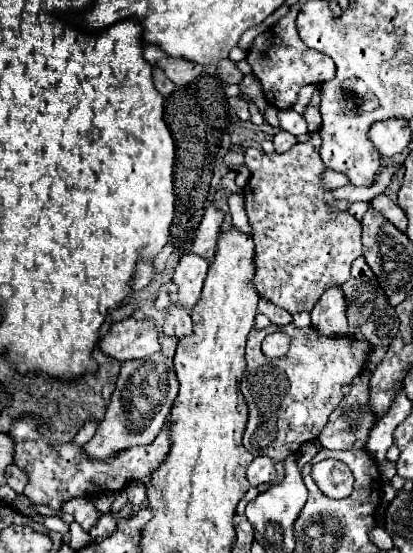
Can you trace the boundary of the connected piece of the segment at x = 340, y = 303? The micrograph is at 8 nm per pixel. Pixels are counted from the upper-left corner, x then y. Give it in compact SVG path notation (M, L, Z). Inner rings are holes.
M331 287L321 295L317 305L311 311L311 325L325 336L347 335L347 317L345 317L345 297L339 287Z

